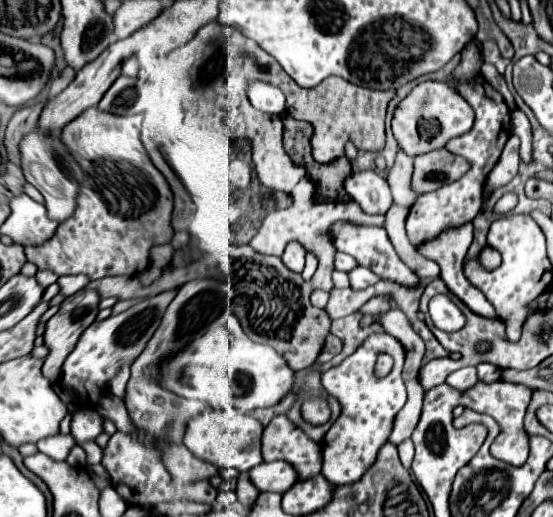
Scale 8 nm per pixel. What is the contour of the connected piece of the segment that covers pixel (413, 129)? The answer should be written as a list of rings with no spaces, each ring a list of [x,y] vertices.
[[[426,80],[420,82],[394,110],[392,132],[400,148],[408,156],[418,156],[436,148],[444,148],[450,138],[466,134],[474,124],[474,112],[470,104],[446,82]]]

